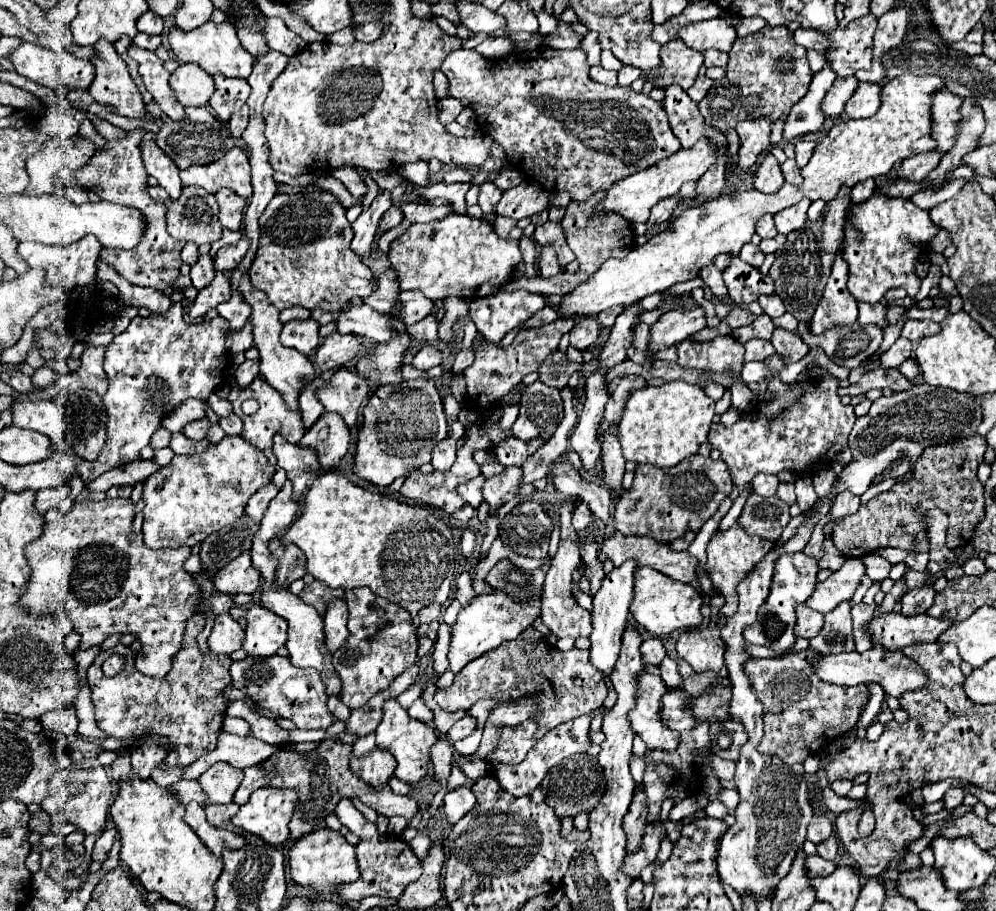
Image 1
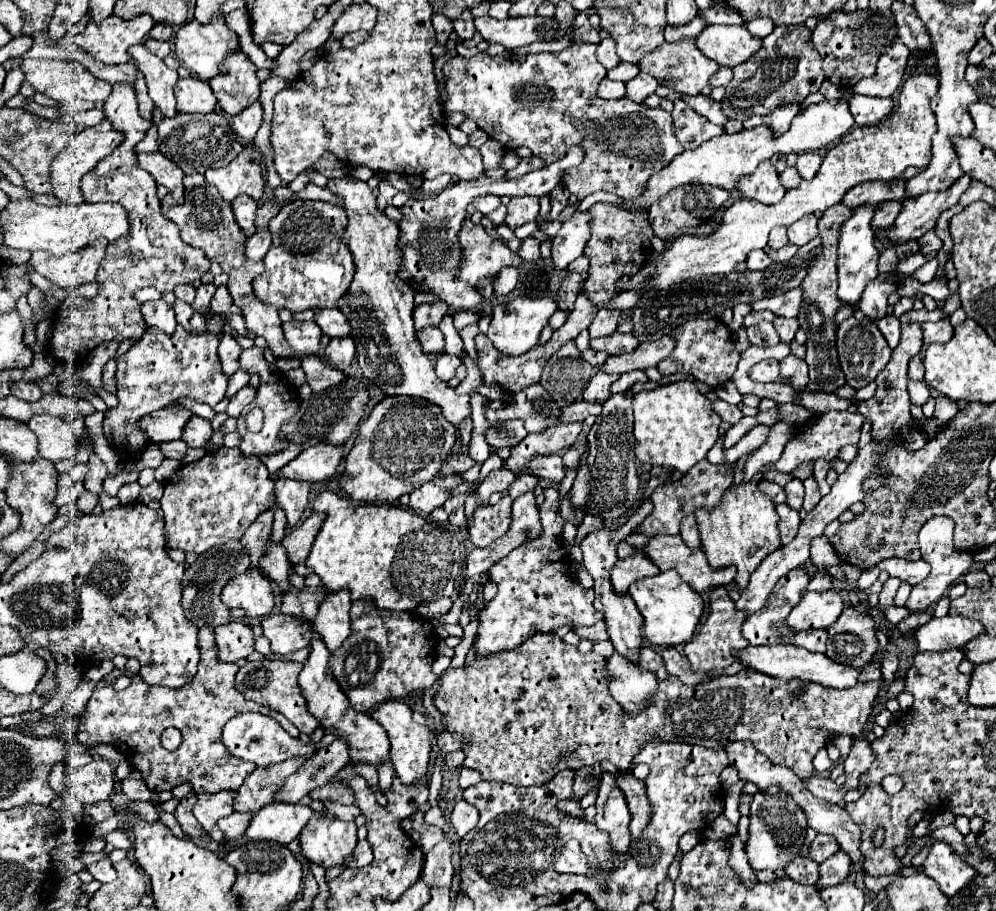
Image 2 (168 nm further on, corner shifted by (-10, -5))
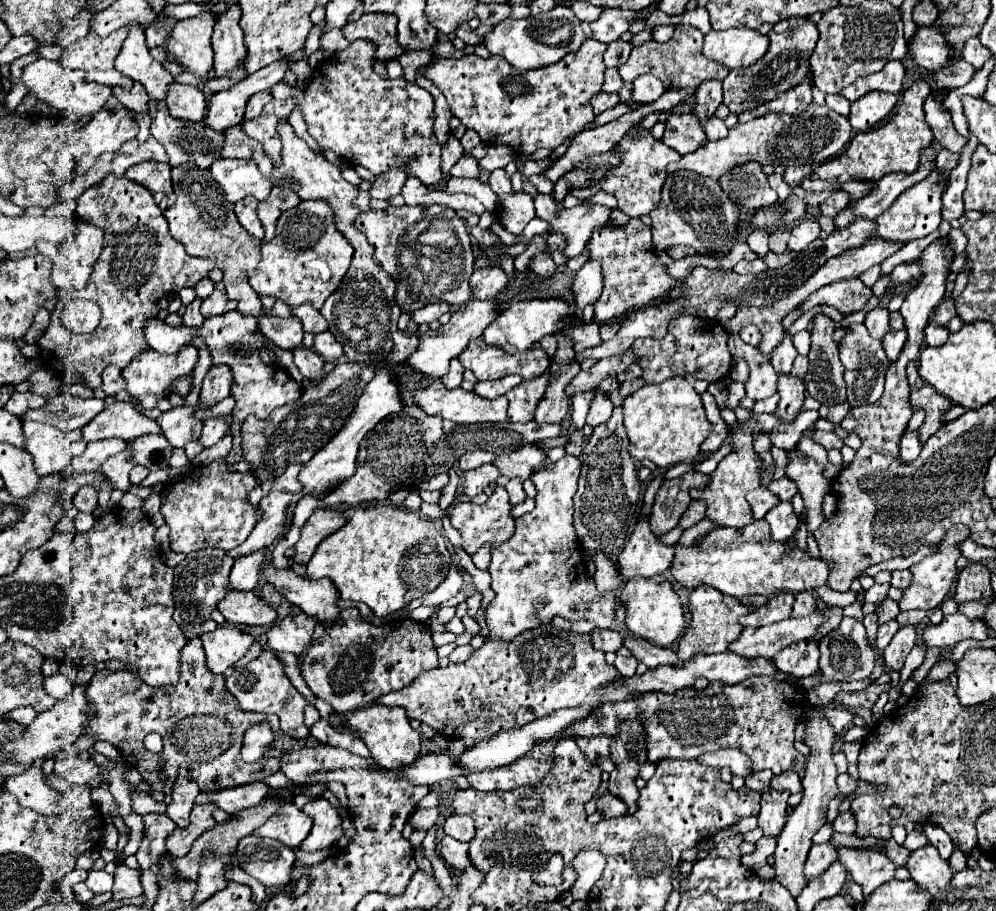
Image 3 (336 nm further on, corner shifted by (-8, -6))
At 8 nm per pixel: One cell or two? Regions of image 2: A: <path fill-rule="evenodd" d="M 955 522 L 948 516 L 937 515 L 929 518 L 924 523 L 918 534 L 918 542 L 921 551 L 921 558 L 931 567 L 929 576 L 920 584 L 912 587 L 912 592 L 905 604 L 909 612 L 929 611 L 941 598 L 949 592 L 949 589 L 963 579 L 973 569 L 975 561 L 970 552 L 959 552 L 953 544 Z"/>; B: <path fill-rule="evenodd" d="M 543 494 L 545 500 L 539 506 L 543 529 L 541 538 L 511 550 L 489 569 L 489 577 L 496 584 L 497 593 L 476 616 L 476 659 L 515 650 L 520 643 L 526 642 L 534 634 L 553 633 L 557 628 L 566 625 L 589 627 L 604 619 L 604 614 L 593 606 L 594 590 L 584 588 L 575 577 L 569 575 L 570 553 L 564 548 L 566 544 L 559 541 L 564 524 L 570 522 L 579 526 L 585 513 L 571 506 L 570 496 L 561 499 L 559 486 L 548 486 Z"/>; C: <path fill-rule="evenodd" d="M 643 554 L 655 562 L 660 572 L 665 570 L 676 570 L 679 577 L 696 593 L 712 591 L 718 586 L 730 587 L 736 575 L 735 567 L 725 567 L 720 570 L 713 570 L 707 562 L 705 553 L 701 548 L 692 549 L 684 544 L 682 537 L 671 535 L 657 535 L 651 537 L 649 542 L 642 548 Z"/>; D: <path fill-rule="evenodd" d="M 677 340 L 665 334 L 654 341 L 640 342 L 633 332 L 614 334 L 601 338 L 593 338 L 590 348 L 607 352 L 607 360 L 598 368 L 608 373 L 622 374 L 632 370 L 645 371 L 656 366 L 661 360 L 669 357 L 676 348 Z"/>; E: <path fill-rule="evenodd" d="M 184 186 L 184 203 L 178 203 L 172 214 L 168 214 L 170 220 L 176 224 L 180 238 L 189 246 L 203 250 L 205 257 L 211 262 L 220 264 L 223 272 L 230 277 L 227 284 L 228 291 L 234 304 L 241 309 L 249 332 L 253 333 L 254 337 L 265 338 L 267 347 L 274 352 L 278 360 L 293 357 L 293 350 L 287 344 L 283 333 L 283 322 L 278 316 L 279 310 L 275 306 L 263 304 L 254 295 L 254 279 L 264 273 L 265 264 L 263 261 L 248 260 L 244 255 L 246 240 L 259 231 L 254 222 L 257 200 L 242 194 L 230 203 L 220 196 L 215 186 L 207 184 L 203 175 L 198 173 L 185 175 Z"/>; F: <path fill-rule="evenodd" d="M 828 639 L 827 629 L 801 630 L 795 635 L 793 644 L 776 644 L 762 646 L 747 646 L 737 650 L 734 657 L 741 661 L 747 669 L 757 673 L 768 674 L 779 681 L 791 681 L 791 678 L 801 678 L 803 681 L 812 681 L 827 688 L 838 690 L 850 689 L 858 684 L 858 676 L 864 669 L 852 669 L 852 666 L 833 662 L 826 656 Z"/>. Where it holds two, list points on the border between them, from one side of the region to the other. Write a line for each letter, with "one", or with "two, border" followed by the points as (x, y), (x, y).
A: one
B: one
C: one
D: two, border (641, 342), (631, 351), (609, 355)
E: two, border (231, 203), (230, 206), (235, 222), (241, 233), (247, 238)
F: two, border (792, 644), (810, 651), (824, 653)

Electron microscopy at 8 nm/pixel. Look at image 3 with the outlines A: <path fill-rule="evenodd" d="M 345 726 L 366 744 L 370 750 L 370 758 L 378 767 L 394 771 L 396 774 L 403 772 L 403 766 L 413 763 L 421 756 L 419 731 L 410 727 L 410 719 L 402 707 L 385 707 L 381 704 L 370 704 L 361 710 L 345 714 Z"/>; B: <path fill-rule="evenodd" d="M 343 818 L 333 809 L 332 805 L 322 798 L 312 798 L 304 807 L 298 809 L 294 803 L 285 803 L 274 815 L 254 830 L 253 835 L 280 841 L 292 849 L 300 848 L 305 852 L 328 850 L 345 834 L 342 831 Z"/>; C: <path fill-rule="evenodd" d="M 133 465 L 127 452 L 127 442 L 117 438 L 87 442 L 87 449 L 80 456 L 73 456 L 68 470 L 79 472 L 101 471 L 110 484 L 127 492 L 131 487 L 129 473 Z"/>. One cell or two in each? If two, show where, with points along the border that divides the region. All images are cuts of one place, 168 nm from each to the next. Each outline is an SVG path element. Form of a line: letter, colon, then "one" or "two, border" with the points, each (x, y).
A: one
B: two, border (301, 811), (311, 820), (312, 826), (299, 846)
C: two, border (126, 450), (124, 449), (112, 454), (98, 468), (99, 470)

